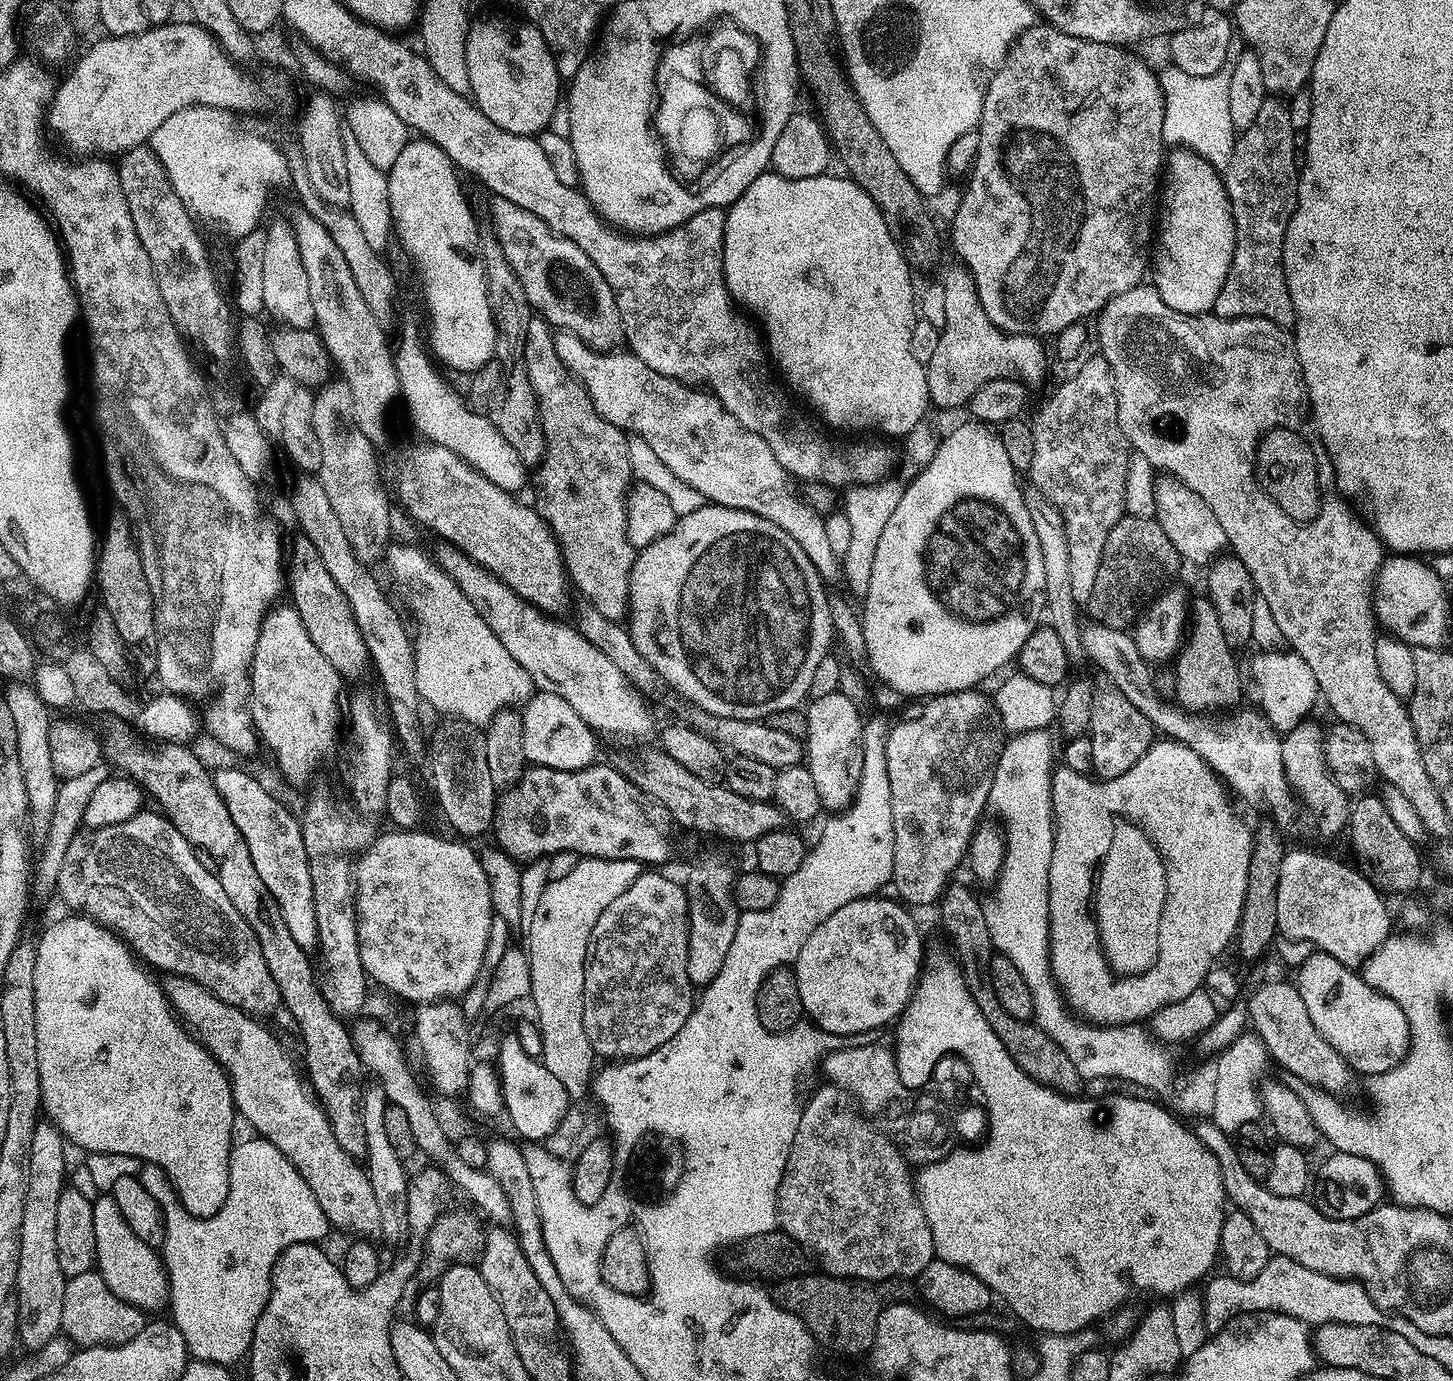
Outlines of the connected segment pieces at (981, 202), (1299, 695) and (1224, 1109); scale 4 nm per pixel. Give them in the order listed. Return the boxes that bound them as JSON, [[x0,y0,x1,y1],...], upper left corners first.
[[952,22,1166,338],[1252,650,1318,734],[1210,1032,1268,1134]]

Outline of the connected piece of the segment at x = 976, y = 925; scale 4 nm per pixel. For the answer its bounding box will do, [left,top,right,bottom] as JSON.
[939,883,1086,1097]

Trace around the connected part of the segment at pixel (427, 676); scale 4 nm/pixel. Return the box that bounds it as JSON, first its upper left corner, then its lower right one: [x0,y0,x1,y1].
[386,544,534,726]

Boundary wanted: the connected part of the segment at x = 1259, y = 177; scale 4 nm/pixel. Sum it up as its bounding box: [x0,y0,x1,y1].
[1215,98,1298,329]

